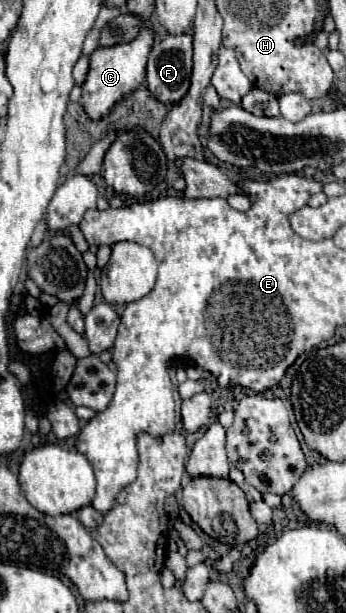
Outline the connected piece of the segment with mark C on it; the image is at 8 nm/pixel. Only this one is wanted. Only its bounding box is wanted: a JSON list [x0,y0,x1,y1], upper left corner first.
[81,27,153,119]

